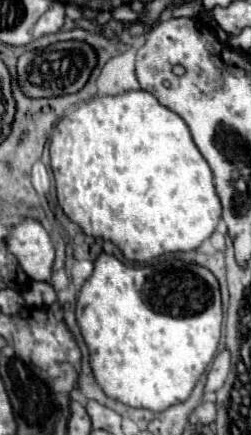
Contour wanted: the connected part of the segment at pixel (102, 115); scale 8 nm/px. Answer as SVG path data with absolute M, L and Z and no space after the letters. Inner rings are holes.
M135 90L135 92L123 92L119 96L95 96L93 100L77 106L75 110L67 112L57 122L57 126L53 130L53 136L51 136L49 150L51 150L51 168L53 168L53 174L55 174L55 182L57 182L57 200L59 200L59 206L63 208L63 212L69 216L69 220L79 224L81 230L87 236L111 240L115 246L121 248L121 252L125 254L127 260L147 262L147 260L157 258L161 254L195 250L205 238L209 238L213 234L213 230L219 224L221 204L219 204L219 198L215 194L213 174L211 174L209 164L205 162L205 158L197 150L197 146L195 146L195 142L191 138L191 132L189 132L187 124L183 122L183 118L177 116L173 110L165 108L163 104L159 104L159 100L151 92Z

